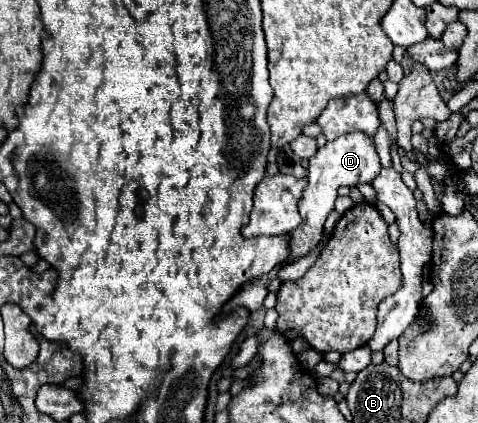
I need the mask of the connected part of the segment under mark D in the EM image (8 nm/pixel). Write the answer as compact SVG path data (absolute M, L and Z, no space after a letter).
M348 133L344 137L338 137L336 141L328 141L324 147L320 147L316 157L310 159L308 185L306 185L302 201L298 205L302 223L290 233L290 243L288 243L290 255L284 263L294 263L318 247L322 233L324 233L324 221L326 221L328 213L334 209L334 201L338 197L338 187L342 187L342 185L354 187L358 183L370 183L376 177L376 173L380 173L380 169L382 169L382 165L380 165L378 153L374 149L374 141L370 137L364 137L362 133Z

